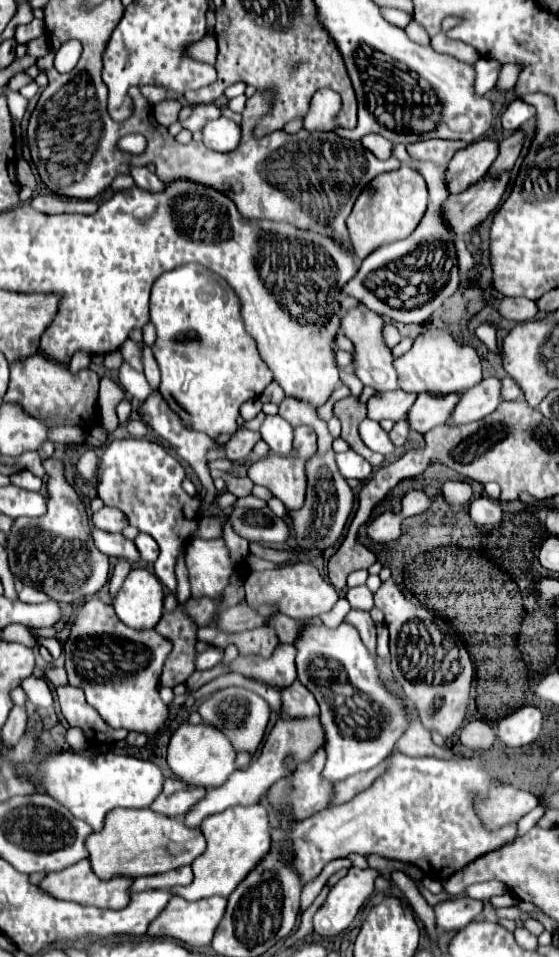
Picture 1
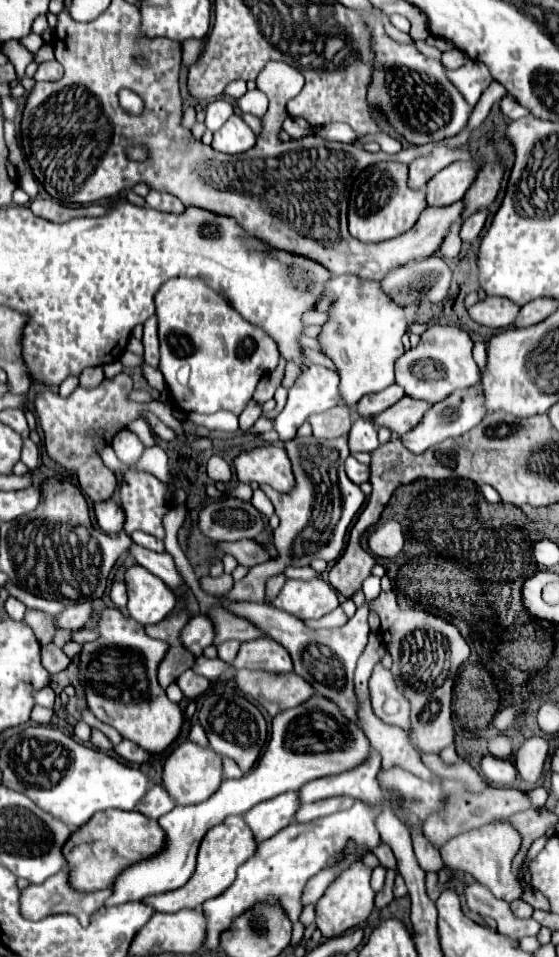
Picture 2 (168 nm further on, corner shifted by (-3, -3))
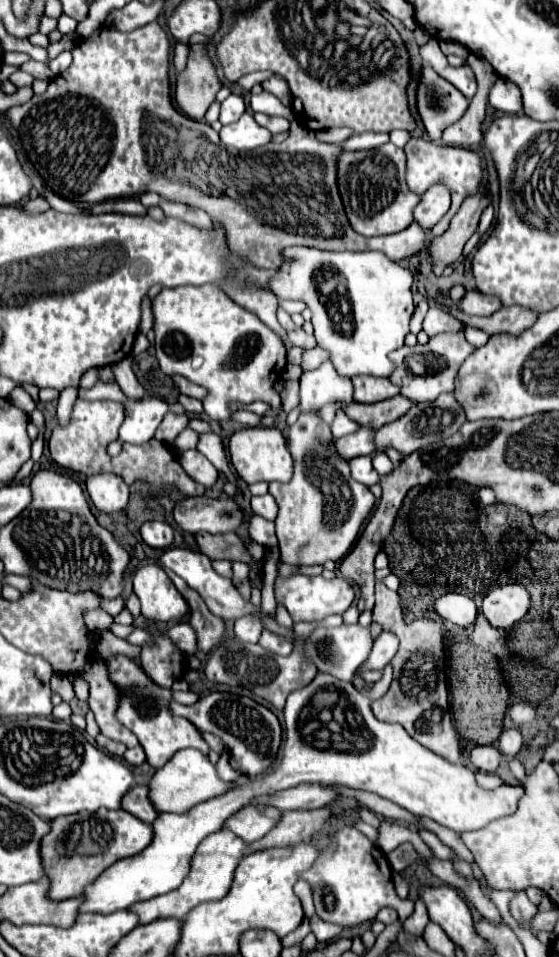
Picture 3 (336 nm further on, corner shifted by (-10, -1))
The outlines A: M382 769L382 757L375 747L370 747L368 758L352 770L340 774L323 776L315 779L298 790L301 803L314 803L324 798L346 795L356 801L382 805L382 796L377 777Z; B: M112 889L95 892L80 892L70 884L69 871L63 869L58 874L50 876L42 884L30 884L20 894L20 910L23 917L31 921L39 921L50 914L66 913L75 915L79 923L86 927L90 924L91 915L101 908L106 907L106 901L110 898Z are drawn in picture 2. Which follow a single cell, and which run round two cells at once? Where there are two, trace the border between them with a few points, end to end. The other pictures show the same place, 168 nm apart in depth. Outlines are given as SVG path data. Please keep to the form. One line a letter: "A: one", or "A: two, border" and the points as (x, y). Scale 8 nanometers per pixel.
A: one
B: one

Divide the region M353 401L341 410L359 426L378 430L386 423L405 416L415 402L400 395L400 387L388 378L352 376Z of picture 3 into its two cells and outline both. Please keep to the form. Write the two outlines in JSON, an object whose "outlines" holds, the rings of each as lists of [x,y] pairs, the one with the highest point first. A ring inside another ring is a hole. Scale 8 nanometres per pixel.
{"outlines":[[[[352,376],[353,401],[362,404],[373,404],[392,398],[400,393],[400,387],[392,384],[388,378],[377,376]]],[[[398,393],[392,398],[373,404],[364,405],[350,401],[349,404],[343,405],[341,410],[345,411],[346,416],[355,420],[359,426],[378,430],[384,424],[405,416],[414,403]]]]}

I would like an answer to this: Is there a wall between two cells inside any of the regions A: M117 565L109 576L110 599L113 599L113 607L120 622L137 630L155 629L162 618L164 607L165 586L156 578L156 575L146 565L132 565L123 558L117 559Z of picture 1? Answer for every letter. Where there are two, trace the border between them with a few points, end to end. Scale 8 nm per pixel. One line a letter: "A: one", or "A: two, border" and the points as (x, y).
A: two, border (134, 565), (125, 576), (113, 600)

